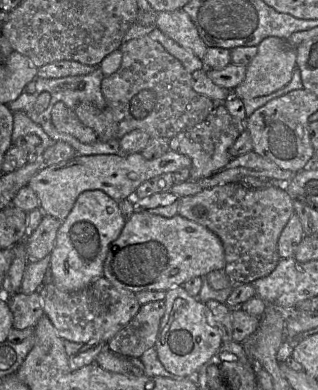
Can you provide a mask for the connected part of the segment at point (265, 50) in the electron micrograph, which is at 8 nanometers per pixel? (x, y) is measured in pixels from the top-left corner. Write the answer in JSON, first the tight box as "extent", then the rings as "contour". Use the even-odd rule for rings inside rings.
{"extent":[232,36,297,100],"contour":[[[269,36],[257,47],[256,56],[246,66],[244,81],[232,91],[232,96],[242,100],[265,96],[281,89],[291,81],[294,69],[297,67],[297,47],[290,46],[286,39]]]}

